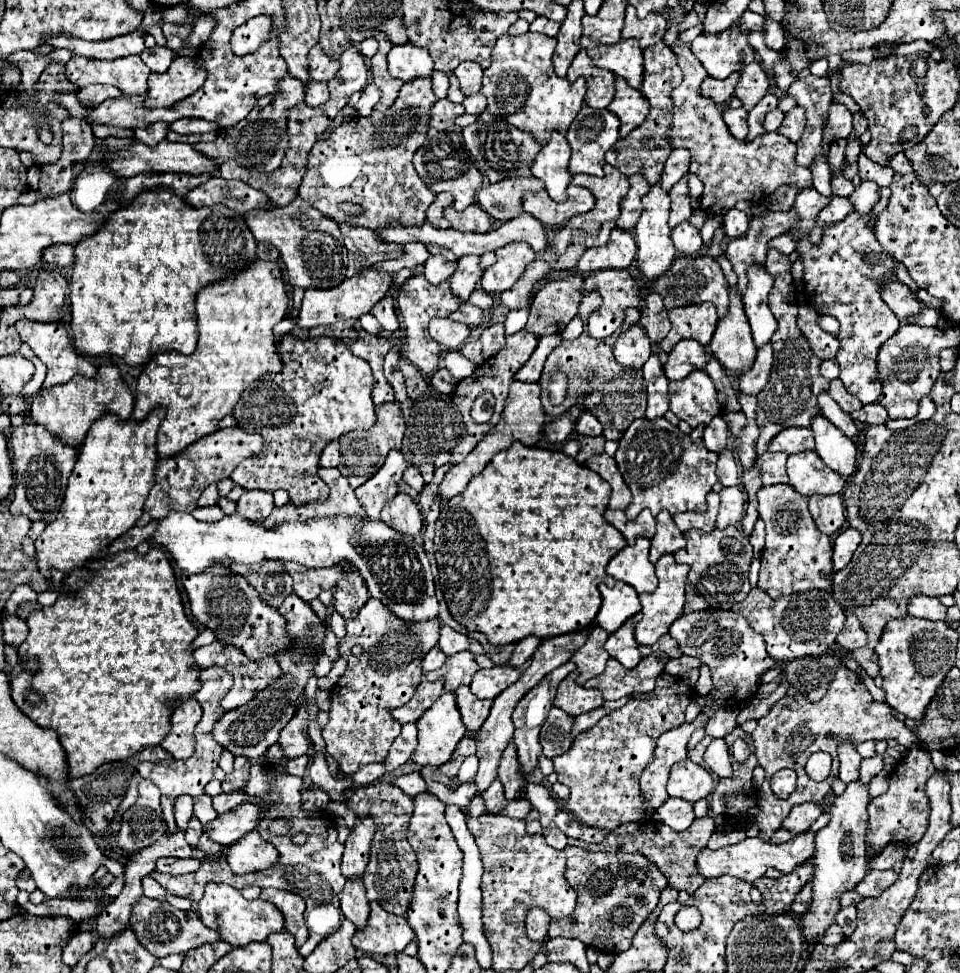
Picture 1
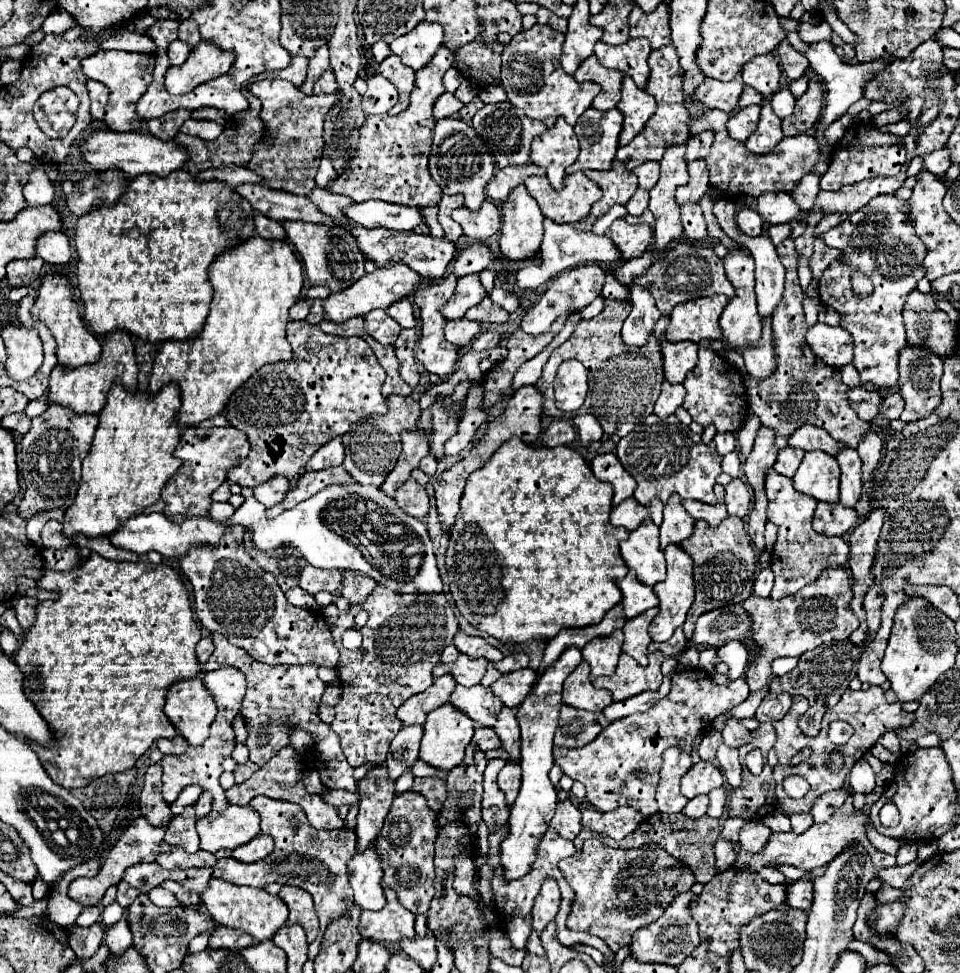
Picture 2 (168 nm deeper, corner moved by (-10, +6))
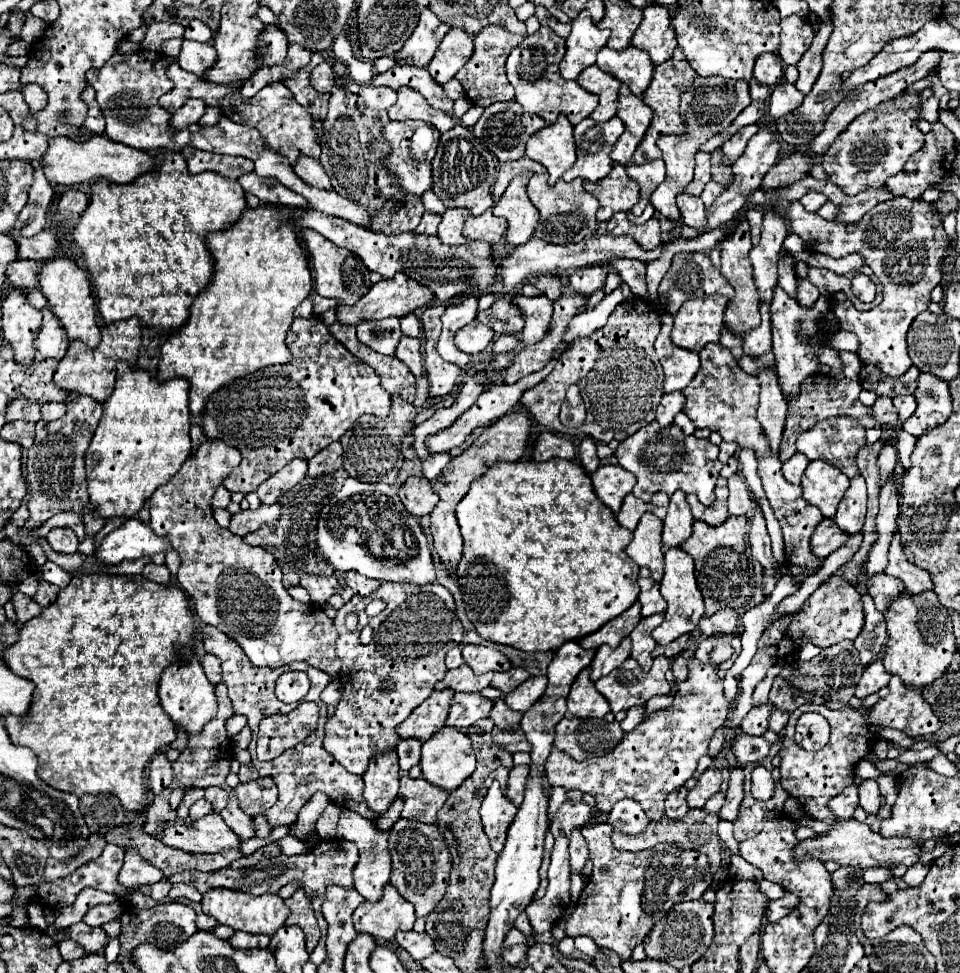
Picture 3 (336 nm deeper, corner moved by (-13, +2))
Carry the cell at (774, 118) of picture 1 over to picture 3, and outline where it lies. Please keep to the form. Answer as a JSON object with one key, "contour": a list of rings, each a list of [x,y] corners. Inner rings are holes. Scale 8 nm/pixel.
{"contour":[[[780,82],[772,90],[772,96],[768,102],[768,112],[772,114],[772,118],[780,118],[780,116],[796,110],[802,104],[802,98],[804,98],[804,94],[798,92],[794,84]]]}

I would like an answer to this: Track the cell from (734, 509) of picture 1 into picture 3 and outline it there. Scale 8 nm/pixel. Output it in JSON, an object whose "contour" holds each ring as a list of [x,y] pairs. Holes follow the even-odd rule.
{"contour":[[[738,474],[728,478],[728,490],[730,490],[728,512],[732,516],[744,516],[754,508],[754,498],[750,496],[748,486],[744,484],[744,480]]]}

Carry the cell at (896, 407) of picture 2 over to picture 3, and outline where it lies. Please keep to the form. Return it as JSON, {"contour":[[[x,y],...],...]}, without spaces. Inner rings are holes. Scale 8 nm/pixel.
{"contour":[[[898,396],[894,398],[894,408],[898,410],[898,420],[904,422],[916,410],[916,400],[914,396]]]}

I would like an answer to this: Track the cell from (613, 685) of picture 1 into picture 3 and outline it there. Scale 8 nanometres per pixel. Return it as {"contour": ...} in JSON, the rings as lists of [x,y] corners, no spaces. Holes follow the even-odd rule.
{"contour":[[[656,656],[648,672],[634,658],[628,658],[620,668],[596,682],[596,688],[610,702],[612,712],[628,710],[630,706],[646,704],[656,694],[670,694],[670,684],[664,678],[670,662],[666,656]]]}

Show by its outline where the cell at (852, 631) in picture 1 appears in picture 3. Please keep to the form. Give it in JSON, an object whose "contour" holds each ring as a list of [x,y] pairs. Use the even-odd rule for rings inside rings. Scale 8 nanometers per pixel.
{"contour":[[[874,576],[870,582],[868,582],[868,594],[874,598],[876,602],[876,610],[878,612],[886,612],[890,602],[894,598],[898,598],[900,594],[904,592],[904,584],[902,580],[896,580],[892,576]]]}

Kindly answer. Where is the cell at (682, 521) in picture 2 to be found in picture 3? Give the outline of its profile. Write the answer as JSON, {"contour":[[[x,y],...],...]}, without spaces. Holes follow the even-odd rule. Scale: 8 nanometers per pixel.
{"contour":[[[676,492],[670,498],[670,506],[668,506],[668,514],[664,518],[664,532],[662,532],[662,550],[666,552],[668,548],[680,546],[684,540],[688,540],[692,536],[692,512],[688,508],[686,502],[686,494],[684,492]]]}

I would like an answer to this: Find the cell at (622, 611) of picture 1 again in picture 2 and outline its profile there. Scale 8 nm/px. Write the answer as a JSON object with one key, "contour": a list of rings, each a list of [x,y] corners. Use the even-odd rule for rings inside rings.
{"contour":[[[629,572],[623,580],[617,582],[621,592],[623,592],[623,606],[625,606],[625,616],[633,618],[649,608],[659,606],[659,598],[653,592],[651,586],[645,586],[637,580],[635,572]]]}

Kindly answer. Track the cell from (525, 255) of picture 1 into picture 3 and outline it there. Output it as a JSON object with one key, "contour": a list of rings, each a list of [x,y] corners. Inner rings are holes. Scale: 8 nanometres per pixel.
{"contour":[[[520,174],[516,176],[502,198],[496,202],[492,212],[500,218],[506,218],[508,230],[506,230],[506,242],[512,246],[520,246],[528,242],[538,226],[540,212],[536,206],[528,200],[526,194],[526,184],[532,174]]]}

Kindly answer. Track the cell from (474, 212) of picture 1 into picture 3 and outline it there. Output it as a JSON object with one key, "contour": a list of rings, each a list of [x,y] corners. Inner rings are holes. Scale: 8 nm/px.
{"contour":[[[486,210],[480,216],[468,216],[462,234],[468,240],[484,240],[488,244],[496,244],[504,232],[506,232],[506,220],[496,218],[492,210]]]}

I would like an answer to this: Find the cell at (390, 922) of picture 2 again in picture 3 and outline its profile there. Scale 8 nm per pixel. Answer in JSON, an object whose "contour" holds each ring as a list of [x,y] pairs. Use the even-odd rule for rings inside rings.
{"contour":[[[392,884],[384,886],[384,896],[376,904],[362,902],[354,912],[354,928],[382,940],[394,940],[398,930],[412,930],[414,908],[404,900]]]}

